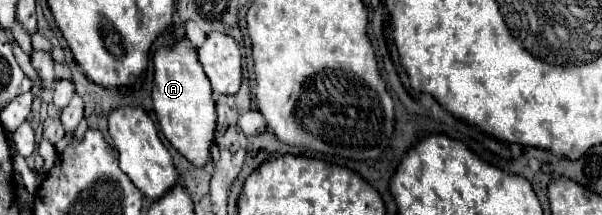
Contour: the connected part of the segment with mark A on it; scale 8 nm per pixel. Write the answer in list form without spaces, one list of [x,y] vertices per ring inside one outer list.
[[[179,39],[173,45],[163,45],[153,55],[153,107],[161,131],[171,145],[185,155],[193,165],[203,167],[209,159],[209,147],[215,131],[215,103],[211,85],[197,59],[197,49],[189,39]]]

